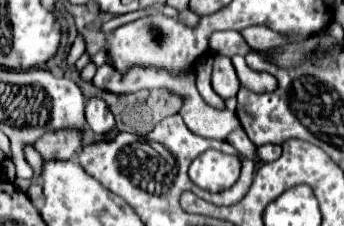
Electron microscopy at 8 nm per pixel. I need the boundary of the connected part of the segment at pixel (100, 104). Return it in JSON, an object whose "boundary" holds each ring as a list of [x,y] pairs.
{"boundary":[[[90,98],[86,102],[86,120],[88,120],[88,126],[96,134],[108,134],[116,128],[112,112],[108,110],[106,102],[100,100],[100,98]]]}

